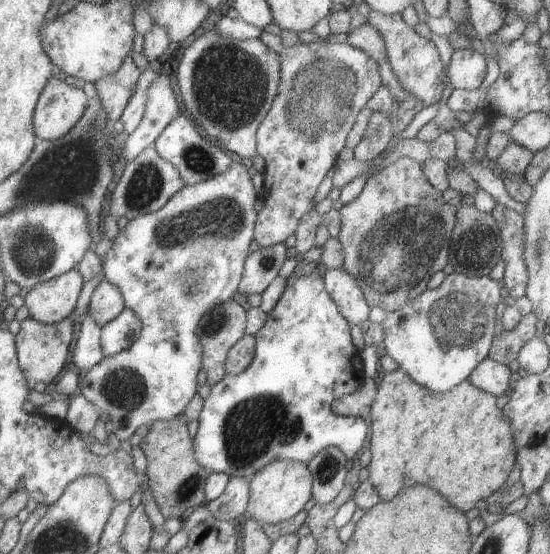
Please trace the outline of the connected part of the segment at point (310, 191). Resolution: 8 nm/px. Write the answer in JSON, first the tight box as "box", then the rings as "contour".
{"box":[255,38,385,248],"contour":[[[326,38],[314,43],[299,42],[292,47],[284,47],[281,56],[282,87],[258,134],[259,155],[266,161],[264,207],[259,211],[255,226],[255,240],[260,248],[287,242],[289,236],[298,233],[303,217],[316,207],[315,199],[323,182],[338,166],[339,154],[347,148],[349,134],[353,132],[359,114],[385,86],[379,61],[348,42],[331,44]]]}

